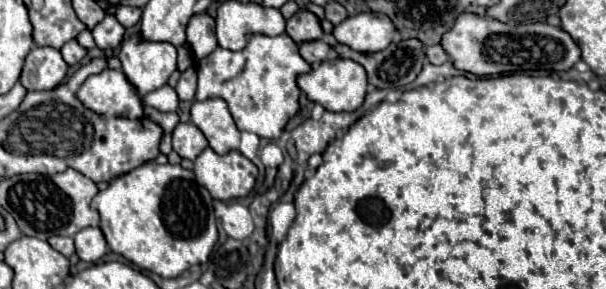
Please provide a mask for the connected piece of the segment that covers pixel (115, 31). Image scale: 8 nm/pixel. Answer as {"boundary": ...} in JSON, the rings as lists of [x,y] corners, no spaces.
{"boundary":[[[106,16],[102,22],[98,22],[92,28],[92,36],[96,40],[96,46],[104,52],[108,48],[120,46],[122,36],[124,36],[124,28],[120,26],[120,22],[114,16]]]}

